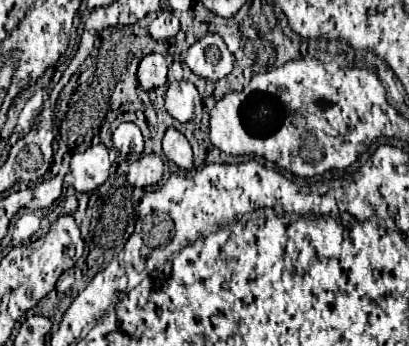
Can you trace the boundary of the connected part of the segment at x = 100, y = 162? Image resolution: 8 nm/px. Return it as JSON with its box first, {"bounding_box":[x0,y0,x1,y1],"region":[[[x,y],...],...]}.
{"bounding_box":[70,144,110,192],"region":[[[104,144],[90,146],[86,152],[74,154],[70,162],[70,172],[74,176],[74,188],[78,192],[92,192],[108,180],[110,158]]]}

